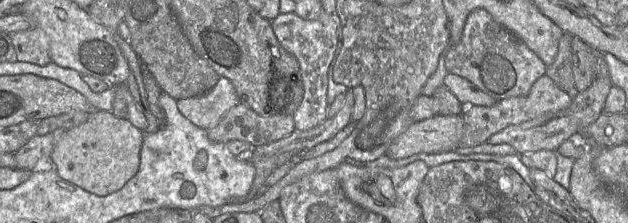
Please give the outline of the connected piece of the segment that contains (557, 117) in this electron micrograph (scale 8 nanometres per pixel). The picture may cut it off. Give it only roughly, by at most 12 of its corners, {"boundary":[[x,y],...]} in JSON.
{"boundary":[[599,75],[565,110],[489,137],[519,155],[556,151],[603,113],[612,86]]}

